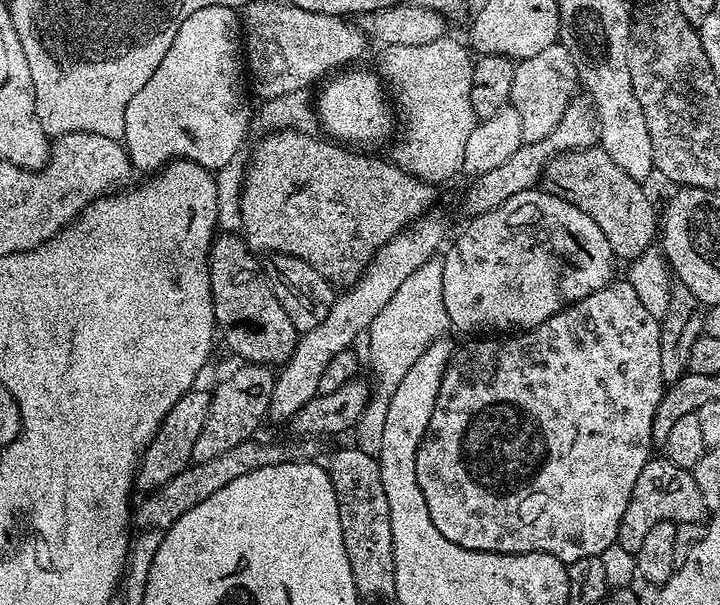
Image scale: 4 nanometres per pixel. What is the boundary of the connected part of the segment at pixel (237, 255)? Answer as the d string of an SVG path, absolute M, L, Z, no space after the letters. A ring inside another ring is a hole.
M220 234L212 241L212 248L208 251L208 273L212 287L212 309L216 319L216 331L219 339L224 339L224 344L236 356L241 356L241 361L249 364L262 364L265 366L283 366L294 354L298 333L294 322L286 310L282 310L278 298L274 298L274 290L270 290L270 282L266 278L261 261L257 253L248 247L248 243L240 234Z

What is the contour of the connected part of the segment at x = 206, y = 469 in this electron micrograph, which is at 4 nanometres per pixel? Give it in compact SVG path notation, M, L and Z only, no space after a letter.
M253 438L246 442L238 442L231 450L217 454L207 462L193 462L182 470L182 474L174 474L166 486L147 493L144 501L134 508L134 524L140 530L166 530L186 514L186 510L194 510L198 502L206 502L210 494L222 490L222 486L234 482L234 478L242 478L242 474L250 474L250 470L262 470L266 466L289 464L295 460L315 461L316 456L323 450L325 441L320 438L291 438L280 440L275 444L272 440Z

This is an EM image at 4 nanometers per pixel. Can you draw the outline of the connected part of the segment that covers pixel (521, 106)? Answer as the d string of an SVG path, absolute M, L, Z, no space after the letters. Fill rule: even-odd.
M559 42L546 46L546 50L516 64L508 103L518 114L525 144L538 142L554 130L567 107L574 101L575 92L578 92L578 81L574 58L570 58L570 50L566 50L566 46Z

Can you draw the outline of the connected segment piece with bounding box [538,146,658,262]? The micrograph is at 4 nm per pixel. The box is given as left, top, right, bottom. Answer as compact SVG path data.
M593 146L558 153L545 166L538 184L543 191L570 202L570 206L582 210L582 214L594 218L598 230L602 230L606 242L610 242L613 257L620 259L621 256L624 262L631 262L653 247L655 240L652 239L658 236L658 210L656 212L651 198L644 193L645 185L630 178L604 148Z

